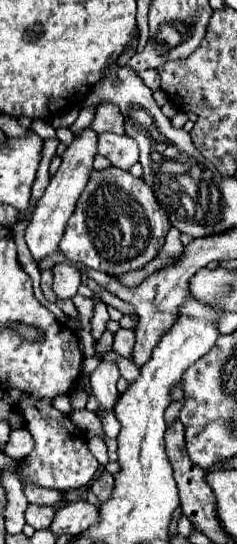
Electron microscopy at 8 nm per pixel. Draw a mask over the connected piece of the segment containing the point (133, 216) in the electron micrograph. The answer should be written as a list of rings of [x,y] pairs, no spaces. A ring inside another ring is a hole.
[[[110,166],[90,174],[88,186],[84,188],[60,240],[60,252],[68,260],[84,262],[94,270],[118,278],[124,272],[146,266],[160,252],[168,230],[170,220],[164,210],[160,210],[150,186],[128,170],[124,172]]]

